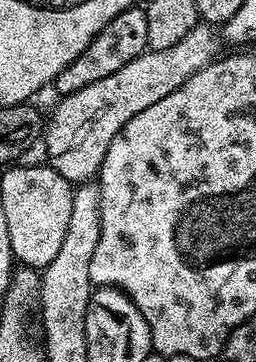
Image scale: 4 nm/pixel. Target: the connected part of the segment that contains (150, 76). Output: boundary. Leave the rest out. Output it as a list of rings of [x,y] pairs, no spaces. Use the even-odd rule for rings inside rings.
[[[198,24],[174,48],[148,50],[140,54],[126,68],[118,68],[110,76],[89,84],[79,92],[63,95],[60,107],[47,119],[46,133],[42,141],[48,149],[47,165],[53,166],[67,182],[83,184],[91,182],[99,175],[102,160],[106,160],[106,148],[110,140],[122,132],[126,120],[134,120],[138,112],[150,108],[157,100],[162,100],[174,88],[182,88],[194,72],[206,68],[216,61],[221,53],[221,39],[211,25]]]

